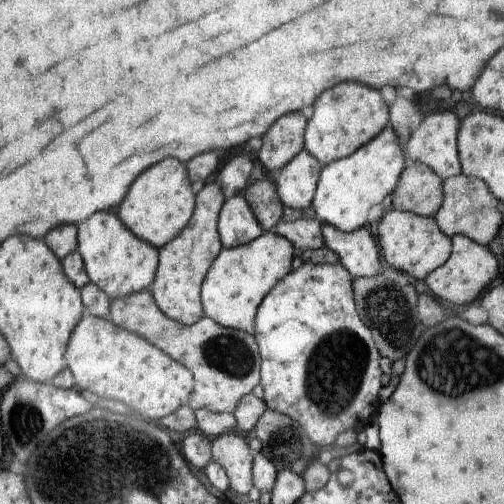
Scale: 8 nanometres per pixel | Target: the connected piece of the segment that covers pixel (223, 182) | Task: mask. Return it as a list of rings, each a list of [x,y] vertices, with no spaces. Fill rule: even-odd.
[[[248,155],[234,156],[218,174],[218,185],[226,199],[238,195],[248,184],[254,164]]]

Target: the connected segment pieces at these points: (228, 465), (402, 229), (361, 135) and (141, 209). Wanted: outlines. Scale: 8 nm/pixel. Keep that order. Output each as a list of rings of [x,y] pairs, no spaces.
[[[235,431],[217,436],[212,441],[211,451],[213,460],[226,471],[231,490],[246,499],[254,484],[252,450],[243,433]]]
[[[387,208],[378,224],[378,238],[382,261],[387,268],[406,273],[408,277],[425,280],[426,276],[442,266],[452,250],[452,242],[446,236],[434,217],[425,217],[408,211]]]
[[[338,84],[314,102],[312,116],[307,120],[304,133],[305,149],[318,160],[321,168],[330,162],[348,158],[361,146],[370,142],[375,136],[389,126],[389,106],[380,92],[362,84]]]
[[[166,158],[154,164],[150,172],[142,172],[142,176],[138,176],[138,184],[130,188],[130,196],[126,196],[118,208],[118,216],[142,240],[149,241],[154,248],[162,248],[178,236],[194,214],[196,200],[191,184],[186,166],[182,164],[180,170],[178,160]]]

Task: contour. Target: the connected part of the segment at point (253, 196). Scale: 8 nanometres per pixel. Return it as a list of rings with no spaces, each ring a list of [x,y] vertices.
[[[271,178],[250,184],[244,192],[246,202],[264,232],[274,228],[283,218],[284,208]]]

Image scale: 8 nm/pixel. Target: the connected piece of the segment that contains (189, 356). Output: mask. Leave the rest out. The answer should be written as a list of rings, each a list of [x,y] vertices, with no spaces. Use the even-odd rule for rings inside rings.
[[[150,290],[112,299],[110,302],[110,321],[128,332],[145,337],[147,341],[150,341],[150,344],[162,350],[164,354],[169,354],[172,360],[177,360],[178,364],[190,369],[194,377],[194,388],[190,394],[188,405],[193,411],[204,408],[214,413],[232,413],[240,404],[242,397],[252,393],[252,390],[261,383],[261,356],[253,334],[222,326],[210,317],[204,316],[192,326],[180,324],[180,322],[168,318],[156,306],[156,301]]]

